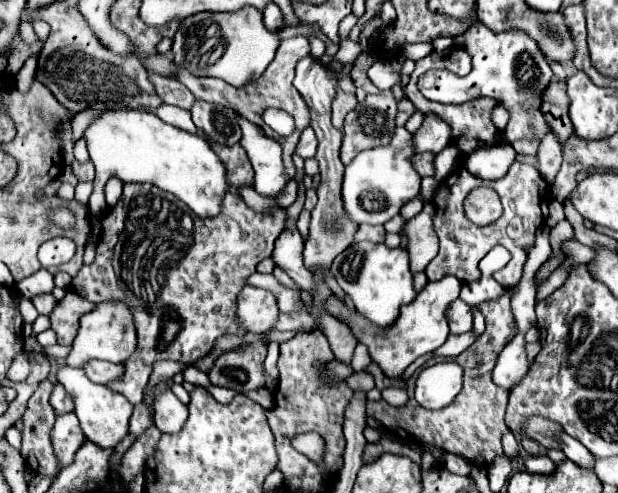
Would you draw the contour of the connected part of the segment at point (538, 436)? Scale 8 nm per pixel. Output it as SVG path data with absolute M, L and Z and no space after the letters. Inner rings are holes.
M531 417L525 425L525 433L533 441L541 443L545 449L559 449L557 441L553 441L553 433L563 433L563 429L555 421L549 421L543 417Z

